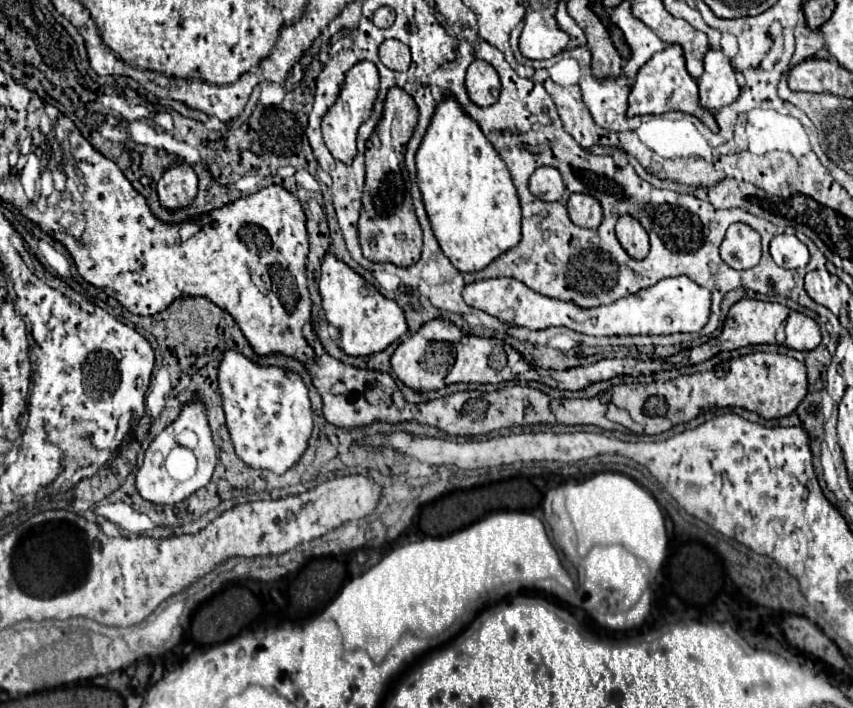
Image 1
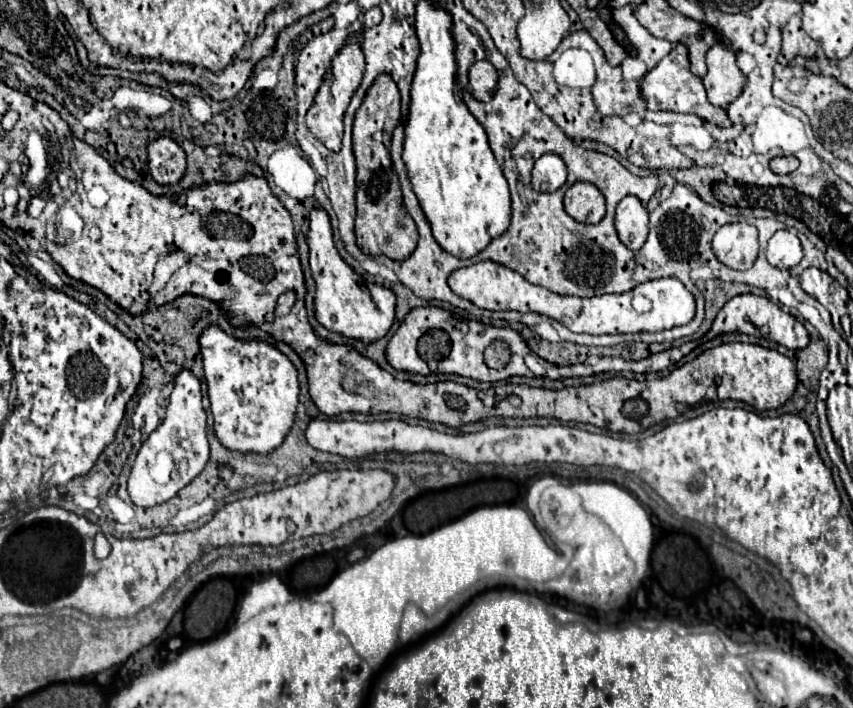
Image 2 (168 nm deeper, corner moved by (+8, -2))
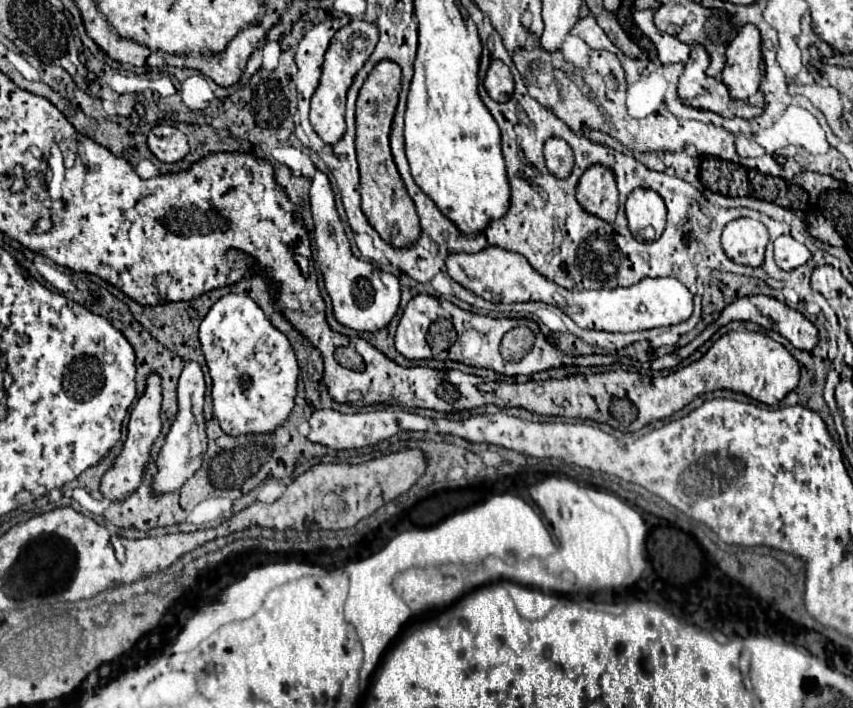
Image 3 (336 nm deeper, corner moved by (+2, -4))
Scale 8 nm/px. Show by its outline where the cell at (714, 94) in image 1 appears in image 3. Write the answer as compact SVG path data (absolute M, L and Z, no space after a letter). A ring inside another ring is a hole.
M744 25L726 51L726 67L722 81L730 87L730 97L746 101L758 91L762 81L760 63L762 59L762 37L758 27Z

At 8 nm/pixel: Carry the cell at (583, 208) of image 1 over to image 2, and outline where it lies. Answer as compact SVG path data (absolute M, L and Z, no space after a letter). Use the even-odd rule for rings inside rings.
M574 183L564 195L564 209L578 223L600 223L606 213L604 195L592 183Z

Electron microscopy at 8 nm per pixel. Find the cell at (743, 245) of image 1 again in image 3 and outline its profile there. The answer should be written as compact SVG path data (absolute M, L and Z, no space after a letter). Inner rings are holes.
M748 217L734 219L722 233L722 247L726 255L742 265L758 267L764 261L764 249L768 243L768 229L764 223Z

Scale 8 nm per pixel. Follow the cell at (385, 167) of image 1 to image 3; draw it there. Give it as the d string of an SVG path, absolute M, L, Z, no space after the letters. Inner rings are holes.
M380 61L366 77L356 101L356 155L360 165L362 211L368 217L370 225L380 233L380 237L394 247L412 245L420 237L420 221L414 209L414 201L410 199L400 179L388 145L390 125L400 93L400 77L402 69L398 63Z

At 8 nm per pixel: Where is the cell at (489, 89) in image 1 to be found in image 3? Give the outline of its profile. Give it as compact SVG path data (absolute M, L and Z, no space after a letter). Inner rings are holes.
M492 61L490 69L486 73L484 87L486 87L488 95L498 103L506 103L510 99L510 95L514 93L514 79L512 79L512 73L506 67L506 63Z

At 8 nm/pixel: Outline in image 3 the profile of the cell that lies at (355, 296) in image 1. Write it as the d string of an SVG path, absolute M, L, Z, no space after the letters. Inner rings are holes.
M316 171L310 185L310 209L314 217L314 237L318 247L318 259L320 259L320 271L324 277L324 285L328 289L328 295L332 299L334 317L354 329L354 331L378 331L384 329L390 319L396 315L400 305L400 285L398 277L374 267L368 261L362 261L354 257L350 249L350 241L344 233L342 221L338 217L338 211L334 207L334 193L330 187L330 181L326 173Z

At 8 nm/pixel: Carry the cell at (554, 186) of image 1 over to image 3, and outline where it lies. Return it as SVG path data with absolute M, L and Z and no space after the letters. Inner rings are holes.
M550 137L544 143L544 157L550 173L556 177L568 177L574 167L574 153L570 145L560 137Z

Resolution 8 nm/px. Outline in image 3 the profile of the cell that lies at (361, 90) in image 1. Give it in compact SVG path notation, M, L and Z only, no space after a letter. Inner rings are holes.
M350 21L342 29L336 31L332 43L326 49L324 63L322 63L322 77L320 85L312 95L310 103L310 123L318 137L330 145L338 143L346 131L346 121L344 121L344 111L346 111L346 91L352 85L354 75L362 69L364 61L372 55L374 47L378 43L378 29L374 23L368 21Z

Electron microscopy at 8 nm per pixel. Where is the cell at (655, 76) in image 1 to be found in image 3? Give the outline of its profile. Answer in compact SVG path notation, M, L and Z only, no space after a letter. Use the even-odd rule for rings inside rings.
M694 45L692 51L690 51L690 59L686 61L686 69L684 69L684 73L680 75L680 81L678 81L678 93L688 105L698 107L698 109L714 111L722 117L736 117L738 115L738 117L744 117L744 119L752 119L752 117L758 117L758 115L764 113L762 107L754 107L754 105L736 101L736 99L730 99L728 87L720 79L714 79L714 77L706 75L708 65L710 65L710 55L706 53L706 49L702 45Z

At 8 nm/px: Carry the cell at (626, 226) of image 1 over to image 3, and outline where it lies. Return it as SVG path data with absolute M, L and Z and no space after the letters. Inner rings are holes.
M638 187L628 195L626 217L628 217L628 227L634 237L638 237L640 229L648 225L656 229L656 235L662 235L664 225L666 225L666 205L656 191Z

